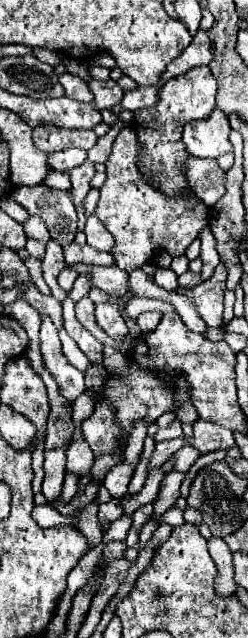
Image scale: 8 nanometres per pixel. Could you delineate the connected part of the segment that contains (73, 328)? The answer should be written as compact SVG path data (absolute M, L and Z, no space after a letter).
M66 298L64 304L62 304L62 308L64 308L64 328L70 334L70 338L76 340L76 344L90 358L92 364L102 364L102 360L104 360L102 344L92 334L88 334L88 330L84 330L78 324L78 320L74 316L74 302L70 298Z

